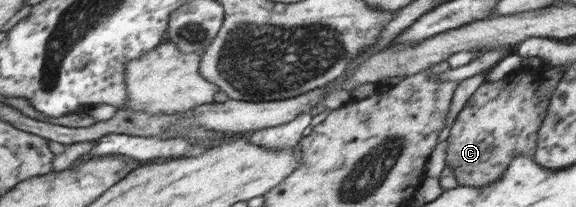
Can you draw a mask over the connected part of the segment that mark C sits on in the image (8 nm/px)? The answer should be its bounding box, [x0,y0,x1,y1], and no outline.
[446,66,547,187]

